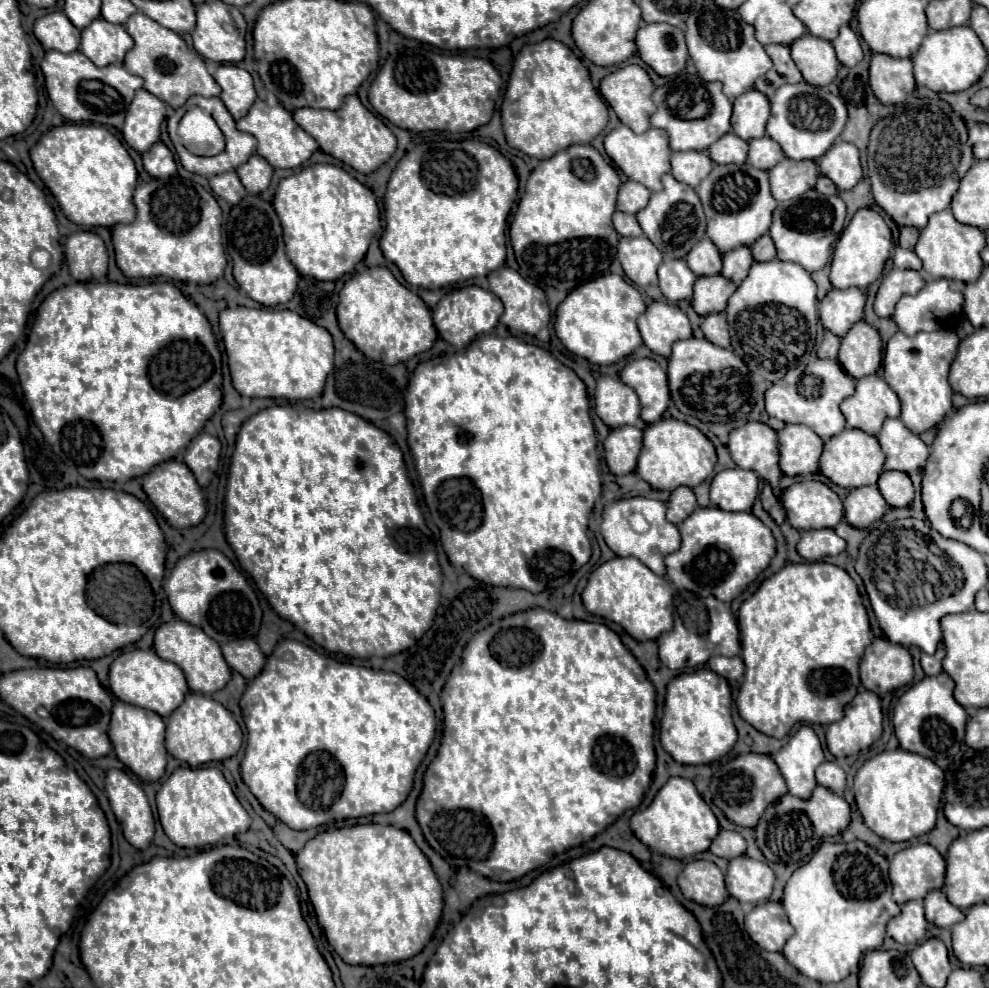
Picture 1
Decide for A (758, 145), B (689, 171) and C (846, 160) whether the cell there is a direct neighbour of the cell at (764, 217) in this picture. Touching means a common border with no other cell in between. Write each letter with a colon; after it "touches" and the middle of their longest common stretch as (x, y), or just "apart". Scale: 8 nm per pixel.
A: touches (755, 167)
B: touches (704, 177)
C: apart

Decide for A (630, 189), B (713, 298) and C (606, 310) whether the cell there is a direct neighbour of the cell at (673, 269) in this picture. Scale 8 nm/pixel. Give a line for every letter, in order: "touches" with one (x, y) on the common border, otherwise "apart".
A: apart
B: touches (693, 288)
C: apart

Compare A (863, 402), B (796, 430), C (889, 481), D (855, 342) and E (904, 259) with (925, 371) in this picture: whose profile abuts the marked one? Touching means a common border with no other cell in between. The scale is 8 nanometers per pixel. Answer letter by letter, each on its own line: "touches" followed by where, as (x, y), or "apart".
A: touches (893, 391)
B: apart
C: apart
D: touches (882, 356)
E: apart

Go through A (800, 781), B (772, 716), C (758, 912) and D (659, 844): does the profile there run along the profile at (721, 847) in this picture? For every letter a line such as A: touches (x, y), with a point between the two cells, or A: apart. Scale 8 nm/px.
A: apart
B: apart
C: apart
D: touches (713, 839)

